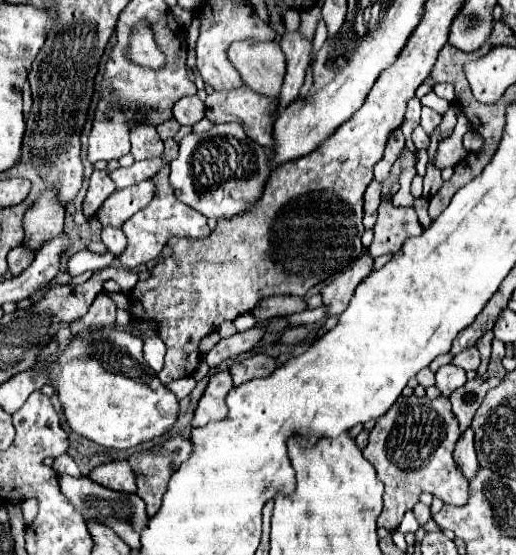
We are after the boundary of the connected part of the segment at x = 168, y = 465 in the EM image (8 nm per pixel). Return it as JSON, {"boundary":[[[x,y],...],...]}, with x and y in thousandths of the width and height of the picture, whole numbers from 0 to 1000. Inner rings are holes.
{"boundary":[[[335,787],[324,798],[316,798],[312,809],[273,813],[250,827],[266,856],[266,892],[281,903],[289,932],[304,924],[328,859],[355,831],[366,827],[370,809],[374,809],[370,795]]]}

